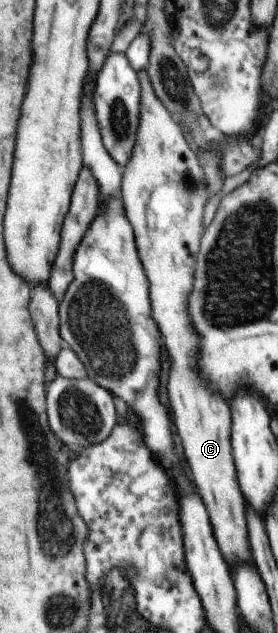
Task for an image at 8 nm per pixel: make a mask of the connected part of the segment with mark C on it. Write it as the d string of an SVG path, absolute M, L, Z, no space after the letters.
M139 70L138 78L141 84L139 123L132 154L123 171L121 195L150 283L153 319L163 333L163 341L171 357L167 389L175 419L173 423L181 435L193 483L207 507L223 559L229 567L235 567L237 563L253 565L250 541L247 541L246 501L237 485L231 455L232 415L227 403L215 391L209 391L197 377L197 335L187 317L187 295L193 287L193 265L200 248L203 207L209 199L204 171L198 155L185 140L181 127L157 97L147 70Z

